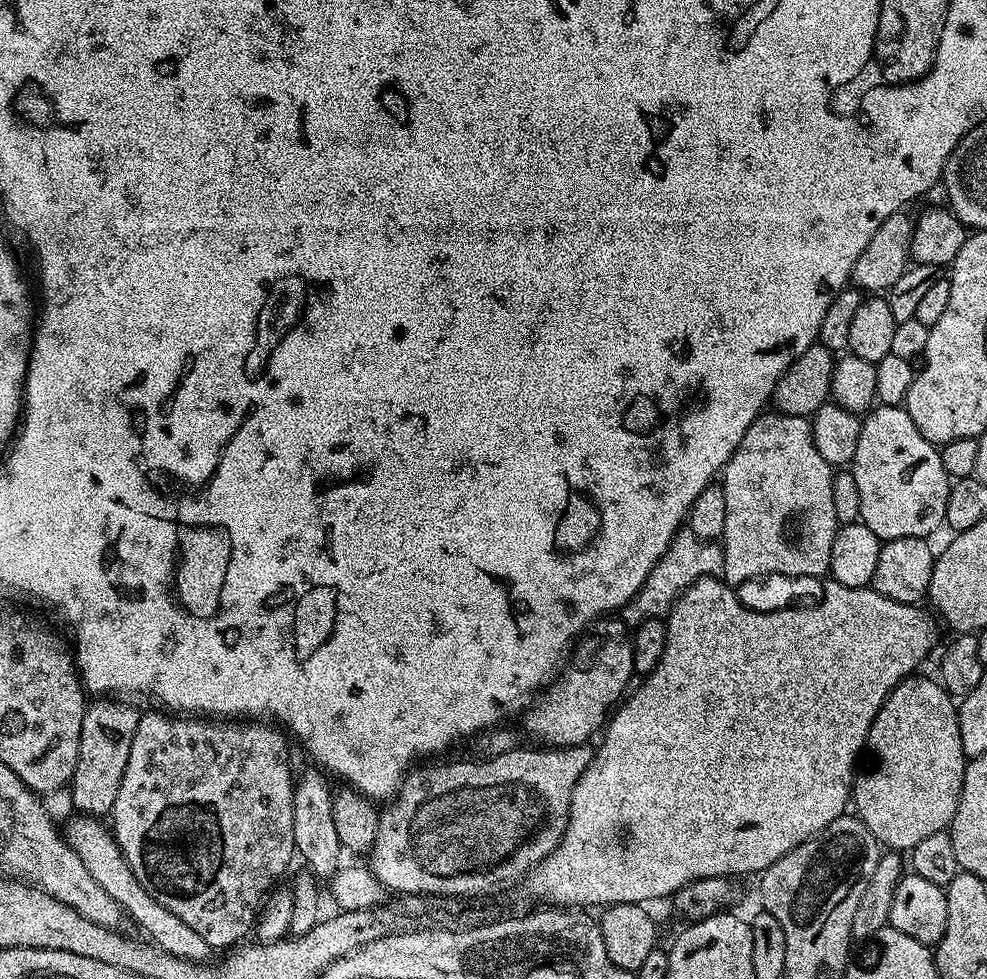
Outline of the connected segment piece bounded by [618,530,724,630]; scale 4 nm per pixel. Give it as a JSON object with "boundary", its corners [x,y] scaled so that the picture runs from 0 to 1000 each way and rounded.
{"boundary":[[[696,541],[686,543],[679,554],[675,566],[671,566],[669,573],[659,582],[655,594],[634,615],[634,619],[628,622],[626,629],[636,638],[637,642],[644,642],[650,635],[668,633],[676,630],[677,624],[683,619],[683,615],[691,608],[695,602],[703,594],[707,594],[716,588],[726,590],[734,586],[734,561],[728,555],[708,552],[703,544]]]}

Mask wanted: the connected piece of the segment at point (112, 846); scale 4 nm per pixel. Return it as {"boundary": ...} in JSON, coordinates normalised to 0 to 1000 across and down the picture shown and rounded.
{"boundary":[[[80,831],[74,832],[74,838],[69,842],[67,857],[73,865],[75,872],[83,878],[83,885],[91,889],[91,897],[120,921],[120,925],[126,928],[129,939],[135,940],[153,963],[160,965],[164,970],[176,974],[180,979],[188,979],[200,983],[212,980],[213,969],[207,959],[204,958],[193,946],[176,934],[172,934],[166,925],[155,917],[144,903],[136,897],[136,891],[128,880],[124,868],[120,864],[117,854],[113,853],[110,843],[97,836],[86,836]]]}

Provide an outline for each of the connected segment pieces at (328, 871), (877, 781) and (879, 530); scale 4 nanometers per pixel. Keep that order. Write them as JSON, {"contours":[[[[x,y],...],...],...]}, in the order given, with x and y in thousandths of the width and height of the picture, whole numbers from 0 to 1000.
{"contours":[[[[312,782],[308,790],[301,792],[296,807],[296,830],[298,831],[298,860],[303,877],[308,877],[311,890],[321,897],[339,895],[341,887],[345,886],[347,867],[342,860],[342,851],[338,848],[338,829],[336,827],[337,806],[332,806],[333,796],[325,785]]],[[[925,688],[919,691],[905,707],[900,710],[898,717],[890,725],[886,737],[881,742],[877,772],[880,772],[879,781],[872,783],[865,794],[863,803],[862,820],[865,822],[866,832],[871,835],[873,841],[886,852],[886,856],[893,864],[900,868],[922,868],[934,860],[934,856],[942,856],[942,852],[950,852],[957,849],[964,843],[967,831],[971,827],[971,819],[975,811],[975,799],[977,798],[977,781],[979,773],[975,766],[975,754],[973,753],[973,728],[970,716],[963,710],[952,698],[951,694]]],[[[907,413],[888,415],[874,426],[869,443],[869,460],[861,475],[865,492],[869,495],[869,509],[873,512],[870,534],[875,535],[893,554],[909,552],[915,547],[938,549],[957,532],[963,487],[954,476],[952,458],[943,454],[926,435],[920,418]]]]}

